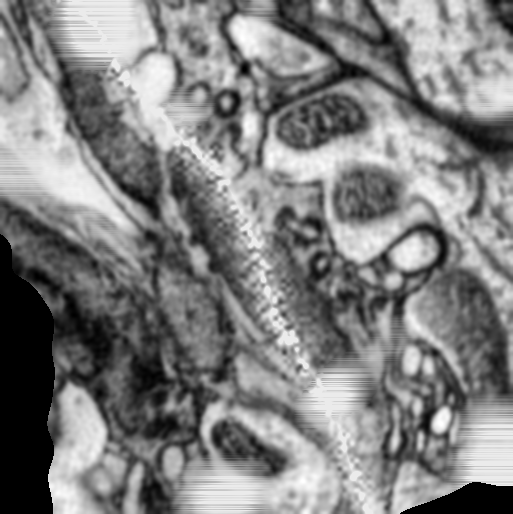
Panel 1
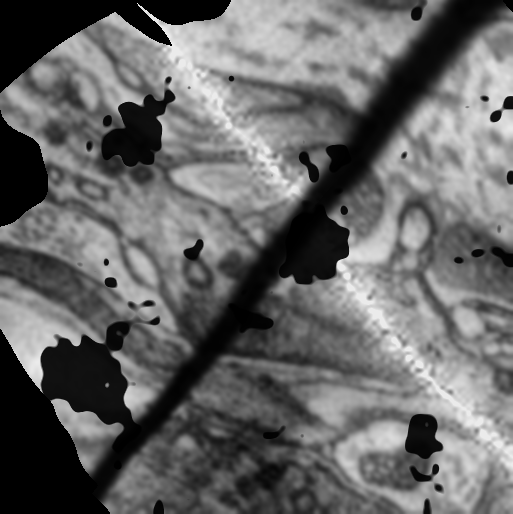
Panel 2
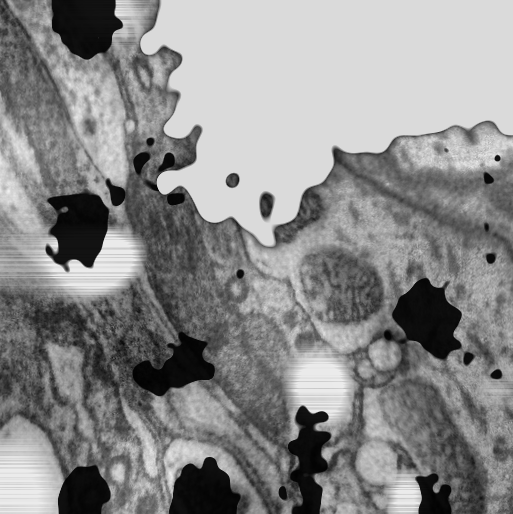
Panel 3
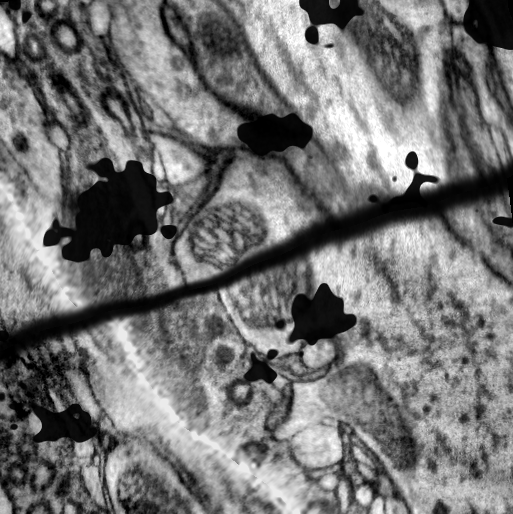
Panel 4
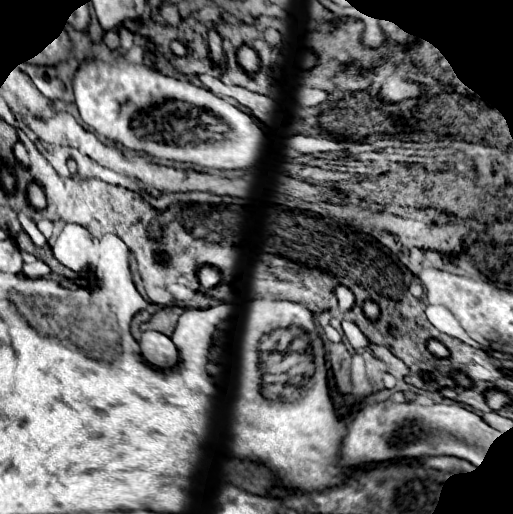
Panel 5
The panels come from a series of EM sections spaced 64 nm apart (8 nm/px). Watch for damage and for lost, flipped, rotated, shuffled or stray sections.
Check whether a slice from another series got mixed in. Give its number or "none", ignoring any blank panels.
none

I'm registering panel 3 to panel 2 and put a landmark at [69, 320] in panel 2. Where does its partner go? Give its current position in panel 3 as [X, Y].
[24, 161]

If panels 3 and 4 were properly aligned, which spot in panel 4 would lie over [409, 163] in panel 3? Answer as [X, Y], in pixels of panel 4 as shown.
[354, 190]

